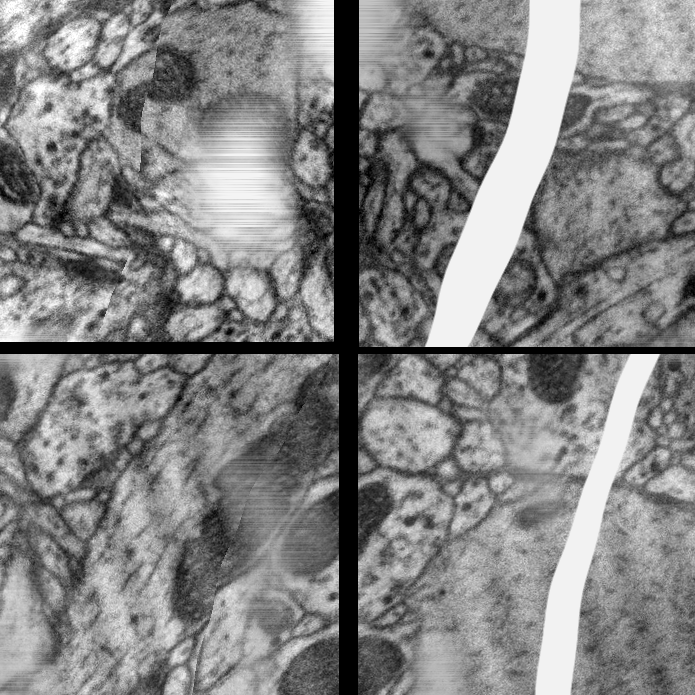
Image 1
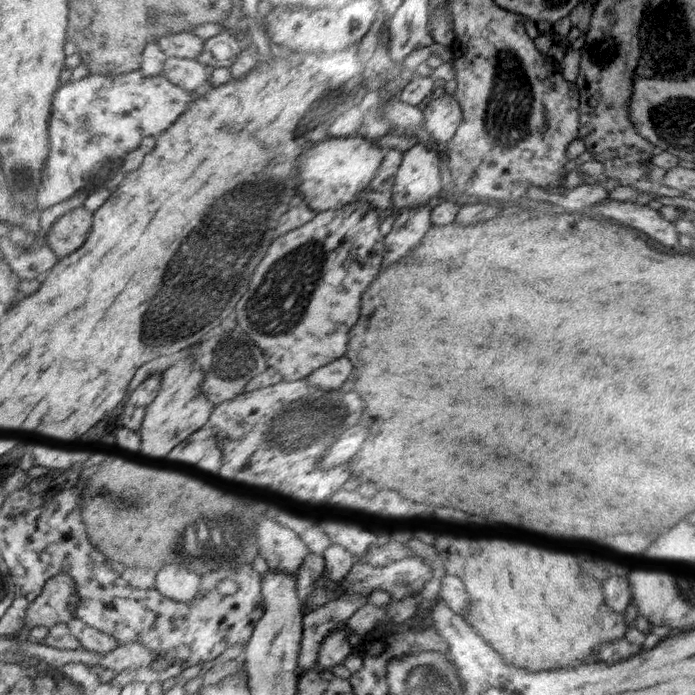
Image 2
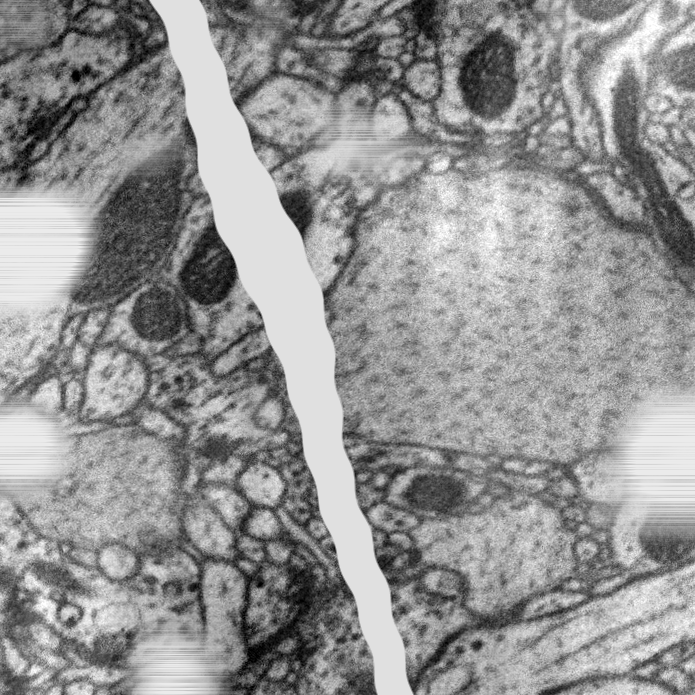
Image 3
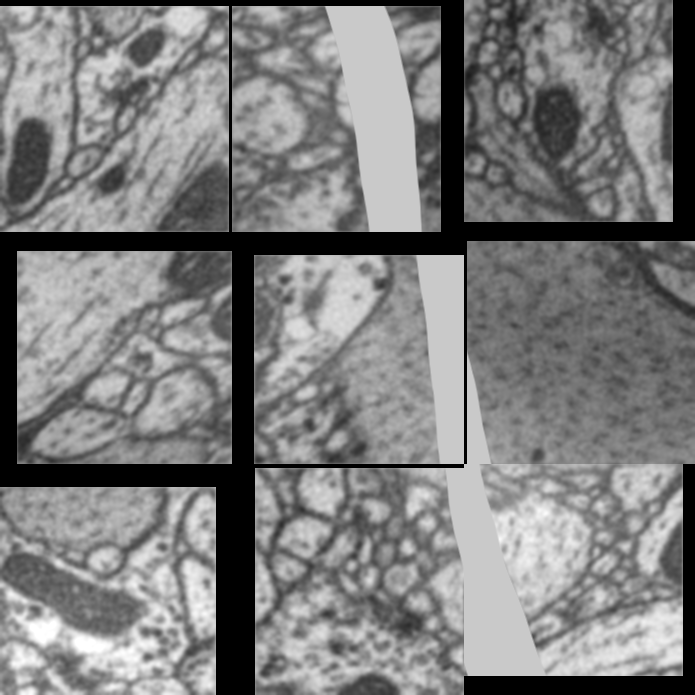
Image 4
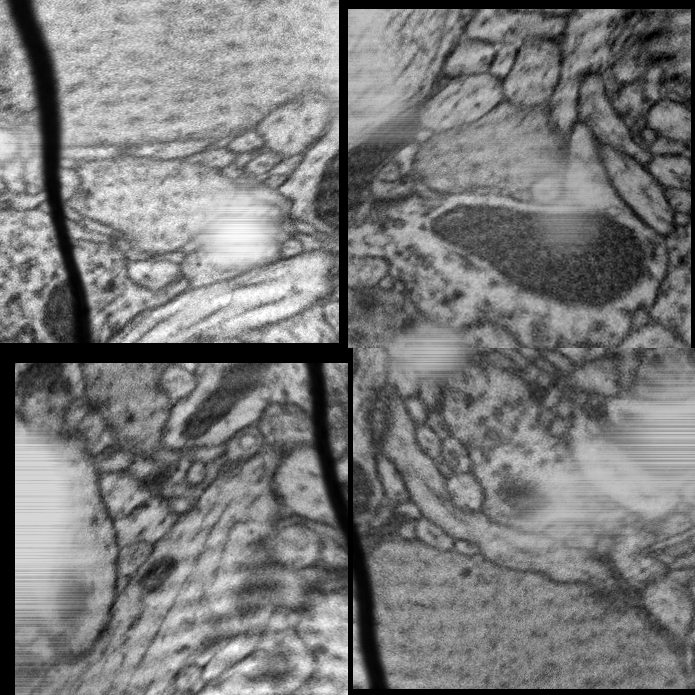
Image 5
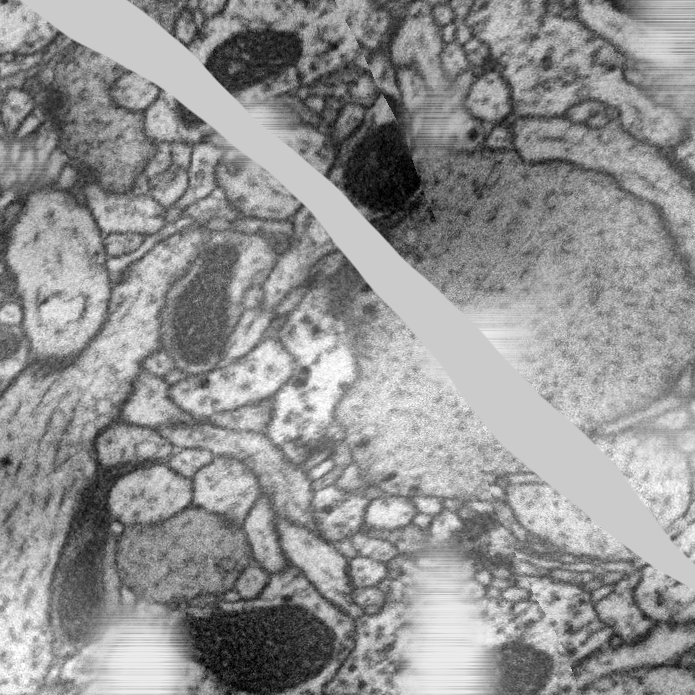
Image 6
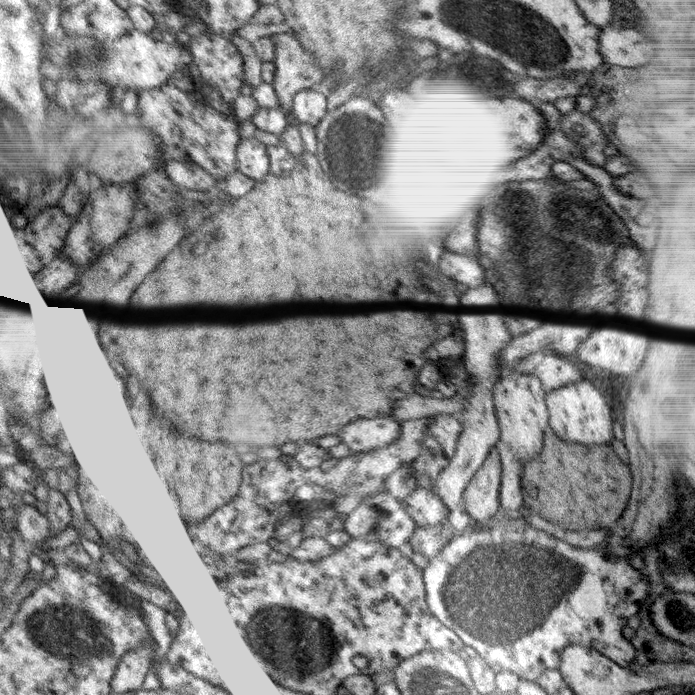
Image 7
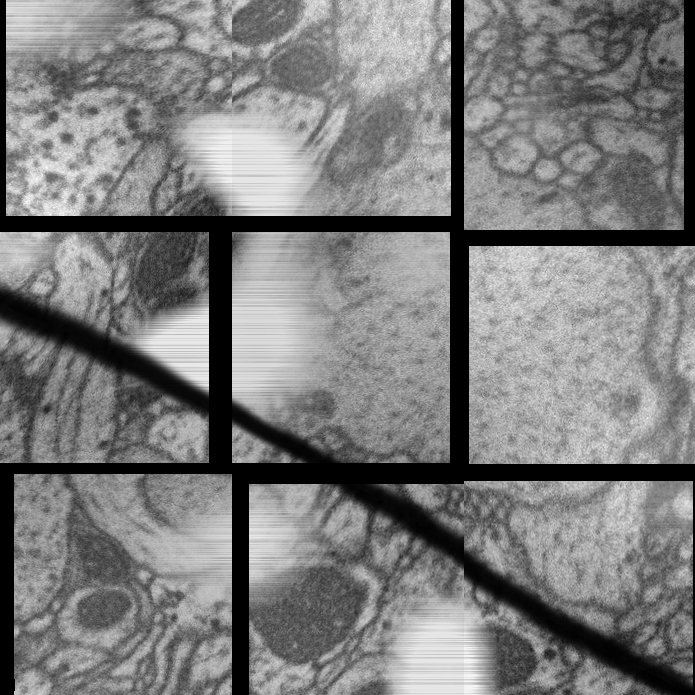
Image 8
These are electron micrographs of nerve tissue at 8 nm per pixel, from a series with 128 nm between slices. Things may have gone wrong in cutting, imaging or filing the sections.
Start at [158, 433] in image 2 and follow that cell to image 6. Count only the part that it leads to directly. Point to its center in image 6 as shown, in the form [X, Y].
[228, 489]

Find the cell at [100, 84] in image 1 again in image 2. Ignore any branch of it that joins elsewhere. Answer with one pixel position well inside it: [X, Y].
[36, 536]

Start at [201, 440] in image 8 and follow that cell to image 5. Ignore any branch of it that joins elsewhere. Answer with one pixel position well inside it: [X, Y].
[458, 103]

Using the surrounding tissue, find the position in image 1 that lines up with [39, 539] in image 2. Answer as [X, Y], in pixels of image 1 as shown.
[59, 142]

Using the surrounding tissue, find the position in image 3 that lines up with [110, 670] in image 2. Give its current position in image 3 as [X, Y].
[53, 653]

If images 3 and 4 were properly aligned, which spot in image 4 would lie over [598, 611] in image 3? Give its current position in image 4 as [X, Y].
[601, 632]

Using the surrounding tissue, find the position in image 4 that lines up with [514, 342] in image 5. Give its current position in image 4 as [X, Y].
[57, 670]

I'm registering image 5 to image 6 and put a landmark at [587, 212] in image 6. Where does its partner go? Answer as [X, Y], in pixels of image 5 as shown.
[548, 620]

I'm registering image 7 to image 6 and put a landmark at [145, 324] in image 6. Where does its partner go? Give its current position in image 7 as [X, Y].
[606, 267]

